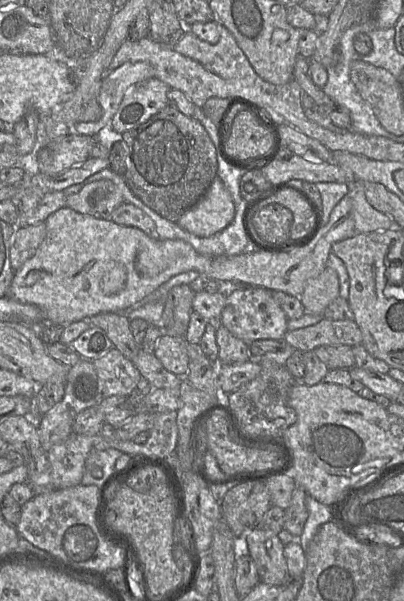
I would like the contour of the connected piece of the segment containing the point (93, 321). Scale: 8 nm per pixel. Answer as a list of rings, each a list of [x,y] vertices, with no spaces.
[[[99,313],[88,319],[90,325],[104,330],[113,343],[127,359],[131,360],[138,354],[141,344],[137,343],[130,328],[130,320],[124,313]]]

